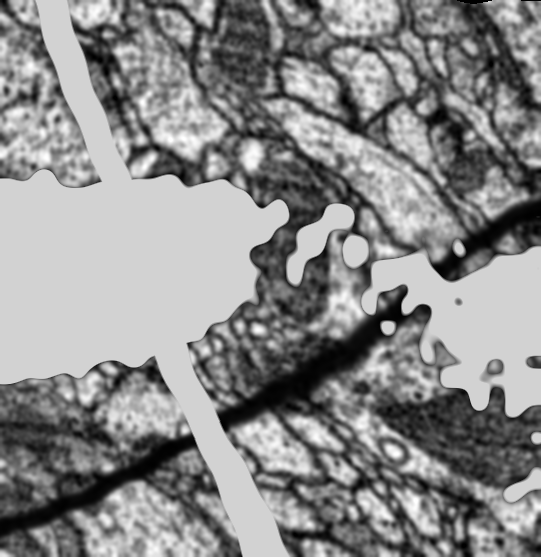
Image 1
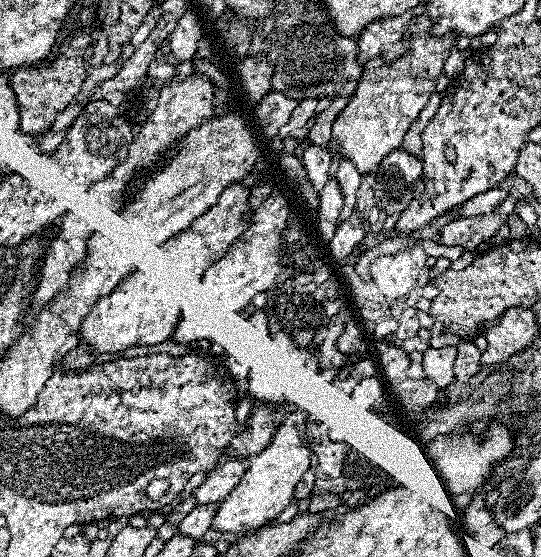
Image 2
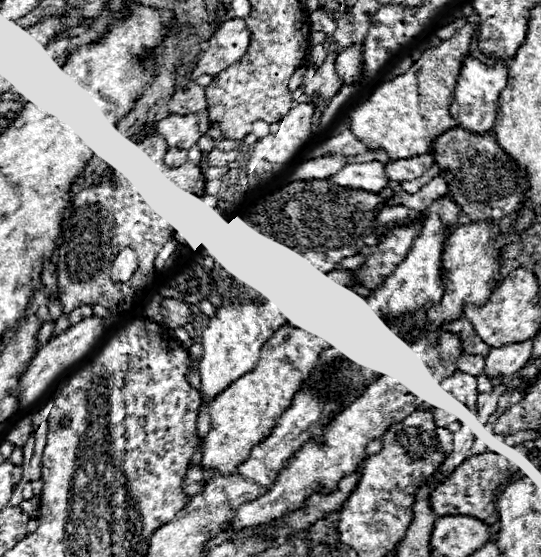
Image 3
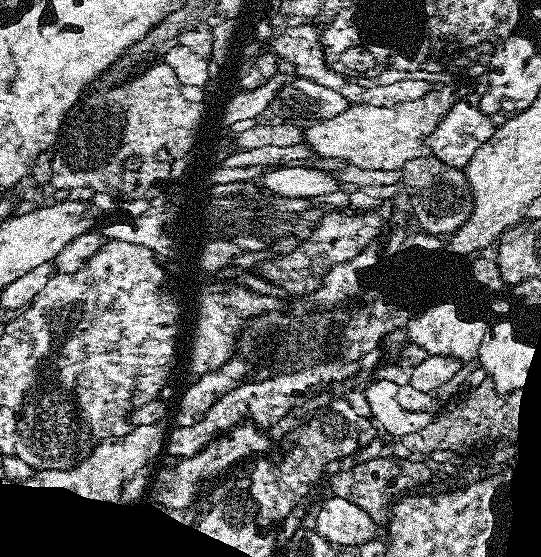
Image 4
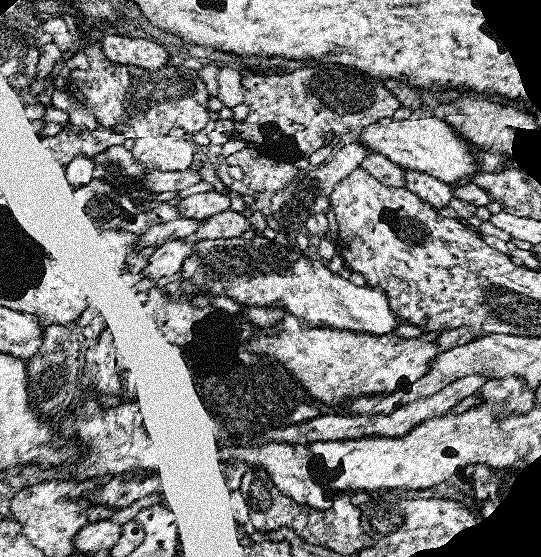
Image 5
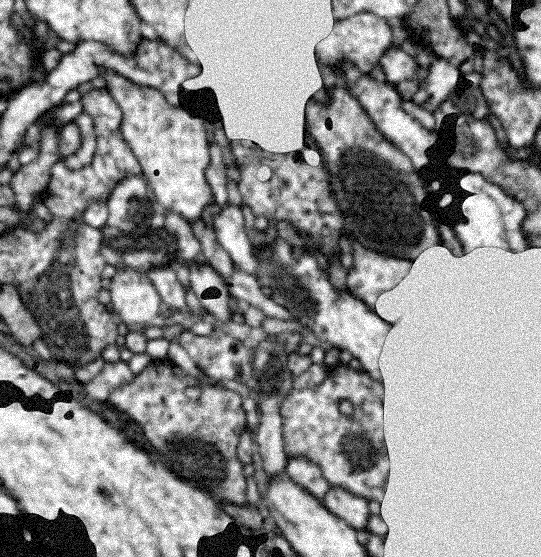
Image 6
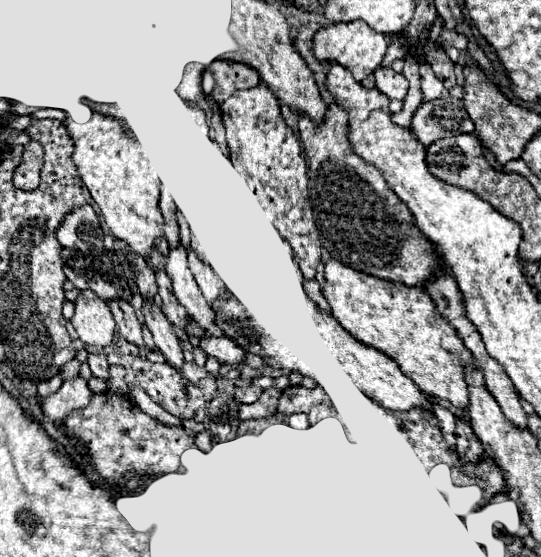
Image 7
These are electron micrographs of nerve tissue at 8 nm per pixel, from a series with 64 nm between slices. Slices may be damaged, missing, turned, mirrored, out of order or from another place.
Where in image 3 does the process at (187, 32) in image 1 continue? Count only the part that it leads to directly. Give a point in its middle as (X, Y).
(476, 93)

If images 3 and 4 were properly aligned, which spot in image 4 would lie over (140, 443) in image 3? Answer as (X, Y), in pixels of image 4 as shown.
(105, 367)

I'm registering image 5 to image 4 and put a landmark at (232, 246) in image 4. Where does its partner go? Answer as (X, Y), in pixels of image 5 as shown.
(222, 292)

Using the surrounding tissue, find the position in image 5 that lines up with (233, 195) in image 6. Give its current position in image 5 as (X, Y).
(154, 279)

